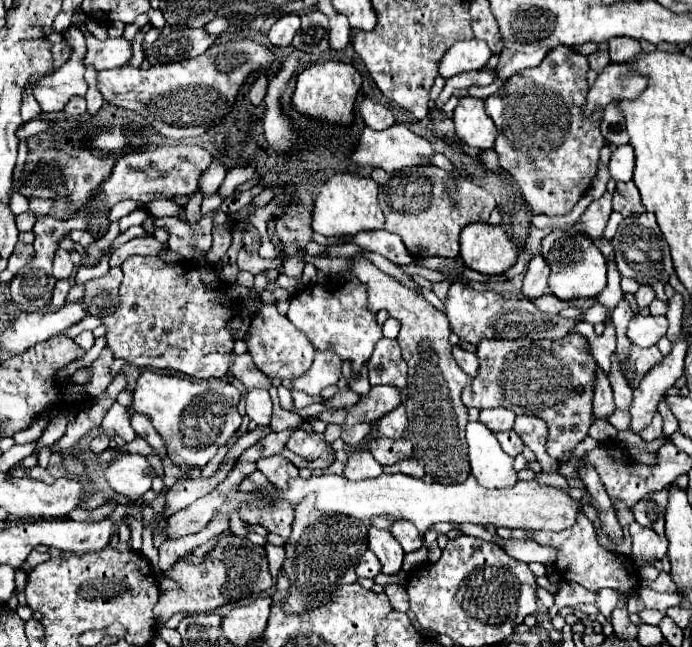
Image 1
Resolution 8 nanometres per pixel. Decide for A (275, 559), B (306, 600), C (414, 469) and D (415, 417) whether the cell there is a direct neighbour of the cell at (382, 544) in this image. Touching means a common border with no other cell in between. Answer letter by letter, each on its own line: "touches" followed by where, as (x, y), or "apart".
A: apart
B: touches (367, 538)
C: apart
D: apart

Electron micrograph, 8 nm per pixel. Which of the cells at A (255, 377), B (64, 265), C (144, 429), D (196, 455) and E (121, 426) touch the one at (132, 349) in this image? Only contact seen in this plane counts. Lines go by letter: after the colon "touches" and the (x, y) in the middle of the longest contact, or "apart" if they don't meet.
A: touches (232, 363)
B: apart
C: apart
D: touches (183, 374)
E: apart

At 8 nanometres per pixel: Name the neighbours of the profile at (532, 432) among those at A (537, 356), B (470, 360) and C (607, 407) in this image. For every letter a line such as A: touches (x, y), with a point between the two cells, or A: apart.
A: touches (547, 433)
B: apart
C: apart

